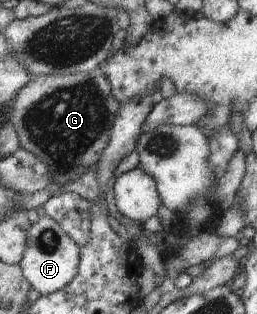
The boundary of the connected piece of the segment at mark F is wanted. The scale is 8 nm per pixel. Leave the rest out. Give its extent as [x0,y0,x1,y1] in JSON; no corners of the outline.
[19,213,80,297]

